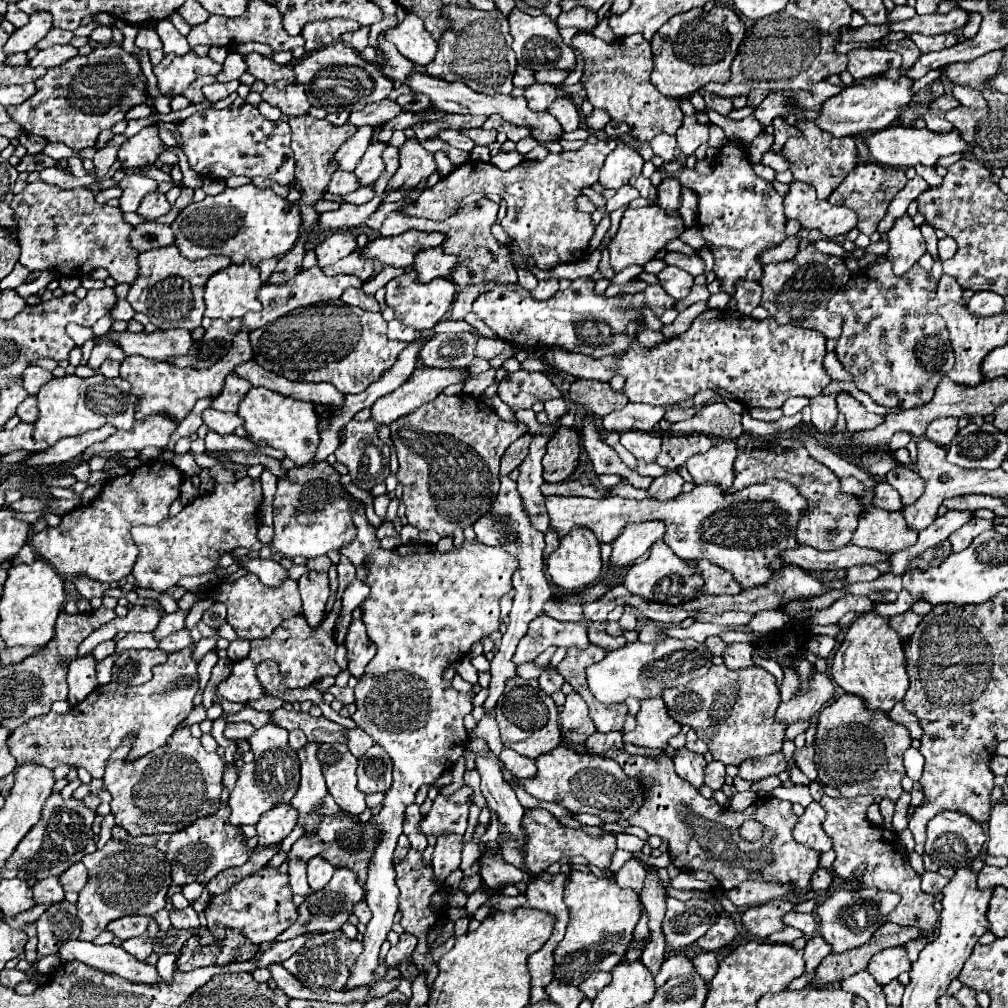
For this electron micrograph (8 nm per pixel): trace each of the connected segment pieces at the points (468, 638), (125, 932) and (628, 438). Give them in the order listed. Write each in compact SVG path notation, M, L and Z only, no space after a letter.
M357 510L353 514L353 522L357 526L357 538L351 544L343 546L341 554L345 554L355 566L363 564L365 560L369 562L369 576L365 582L369 584L371 594L361 604L361 612L363 612L363 622L367 626L367 634L377 646L377 656L367 664L365 674L359 678L359 684L355 686L357 712L353 714L353 720L391 756L393 784L389 792L385 792L381 812L377 814L377 818L371 818L369 822L373 824L373 828L379 830L377 844L369 860L367 882L365 882L365 890L367 890L365 900L373 912L373 918L367 924L367 932L363 938L365 950L361 952L357 964L351 970L347 990L361 984L369 984L373 980L373 970L379 962L379 948L393 926L393 916L397 912L397 898L399 898L399 888L395 884L395 870L393 870L393 850L403 830L405 808L415 802L415 792L419 790L419 786L433 784L465 752L465 746L461 746L467 742L463 716L473 710L473 706L469 706L473 692L455 694L453 702L457 706L451 706L451 684L443 680L443 670L449 666L449 662L461 660L471 650L471 646L479 642L483 636L489 636L495 630L499 630L499 600L503 594L507 594L513 588L511 576L517 570L515 556L511 556L503 548L487 546L479 540L465 540L461 550L451 550L447 554L441 554L431 546L418 543L401 544L394 549L385 550L379 546L379 540L375 538L375 528L367 522L363 510Z
M125 916L121 920L113 920L107 924L107 928L121 940L127 938L135 938L141 936L145 932L145 928L149 926L149 916Z
M629 430L621 434L621 444L637 458L637 462L651 464L655 462L659 448L661 448L661 436L655 432L639 432Z

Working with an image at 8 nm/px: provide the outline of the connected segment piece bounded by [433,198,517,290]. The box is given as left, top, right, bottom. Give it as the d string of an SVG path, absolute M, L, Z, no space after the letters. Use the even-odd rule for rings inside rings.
M483 198L479 202L459 208L459 212L447 220L433 221L433 232L445 234L443 252L457 256L457 268L451 272L451 282L459 290L471 284L487 284L487 282L509 284L509 286L517 284L517 272L509 258L507 248L499 244L491 234L491 224L497 220L497 210L499 210L499 204Z

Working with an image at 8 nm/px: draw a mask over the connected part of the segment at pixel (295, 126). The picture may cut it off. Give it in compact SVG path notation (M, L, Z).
M309 114L289 118L289 126L291 126L291 132L293 132L291 150L295 154L295 178L301 182L301 188L303 188L303 198L299 200L299 204L301 204L301 218L303 218L303 224L305 224L305 230L301 234L301 242L305 242L311 236L311 226L319 220L319 214L309 204L323 198L323 192L325 192L325 188L331 180L331 174L335 172L335 166L329 166L329 158L337 152L337 148L349 136L357 132L357 128L349 122L343 124L343 126L333 126L327 120L313 118Z

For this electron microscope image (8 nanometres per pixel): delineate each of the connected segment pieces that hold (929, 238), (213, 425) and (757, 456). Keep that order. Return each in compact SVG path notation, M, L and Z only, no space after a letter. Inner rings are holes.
M921 224L921 234L925 238L927 252L933 256L933 260L939 260L939 256L937 256L937 236L935 236L935 230L929 224Z
M207 408L203 412L203 422L207 424L209 430L219 432L219 434L231 434L237 426L243 424L243 420L237 414L225 414L225 412L217 412L213 408Z
M781 438L781 446L787 448L785 454L775 454L769 450L751 450L741 452L735 460L735 480L733 486L727 492L737 492L741 488L747 488L751 484L761 484L765 480L787 480L791 482L799 494L807 500L809 508L801 514L801 520L797 522L795 536L799 544L809 544L819 550L837 550L849 544L853 530L857 528L857 516L861 512L859 498L853 494L843 494L839 486L839 476L829 470L825 464L817 462L805 446L795 438ZM835 530L833 536L827 532Z

